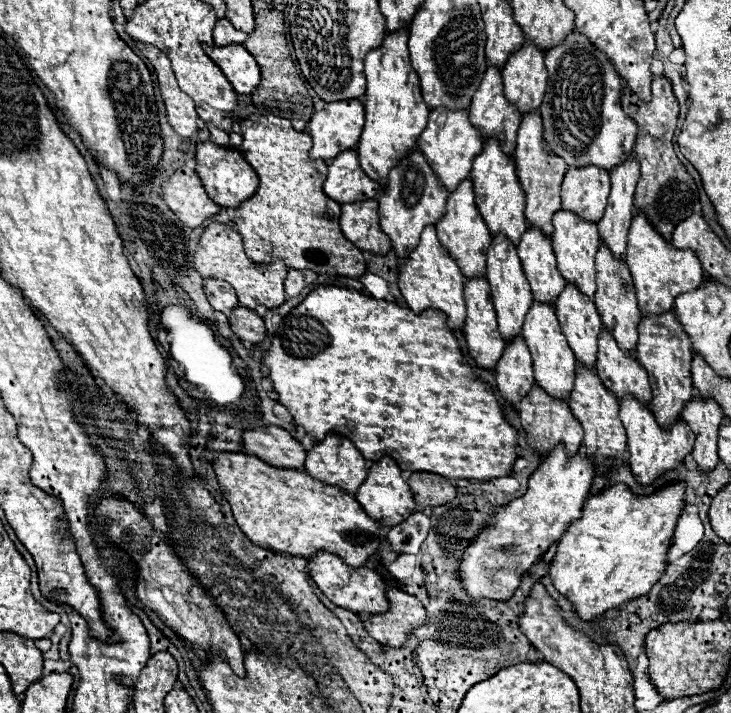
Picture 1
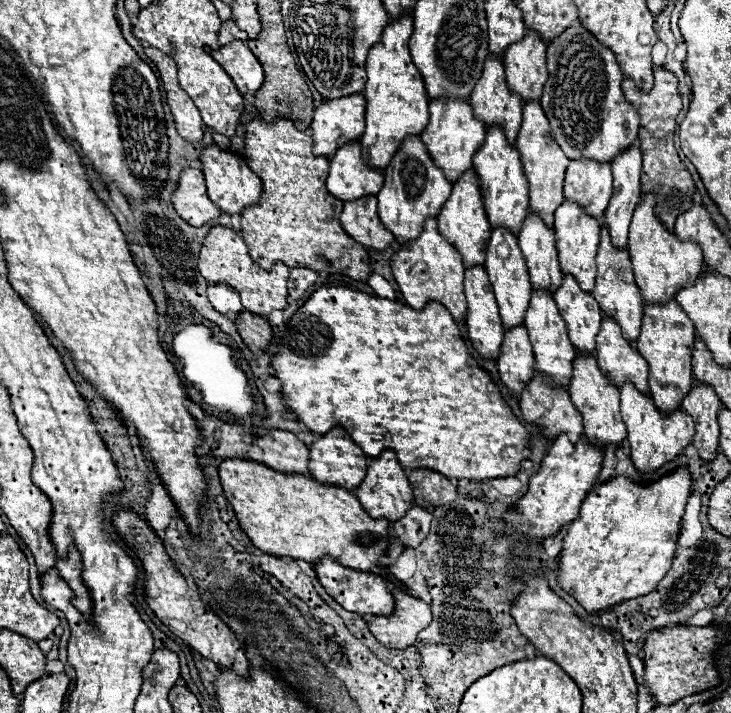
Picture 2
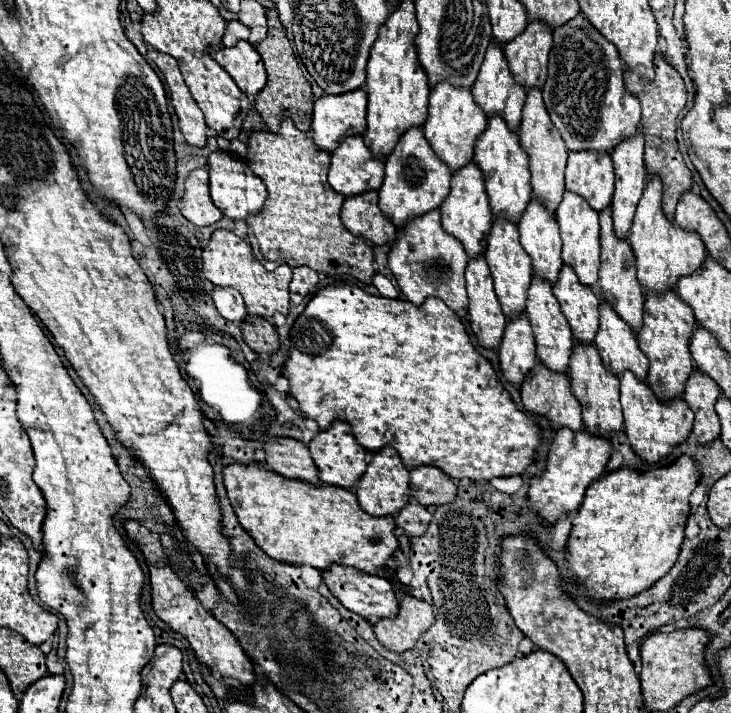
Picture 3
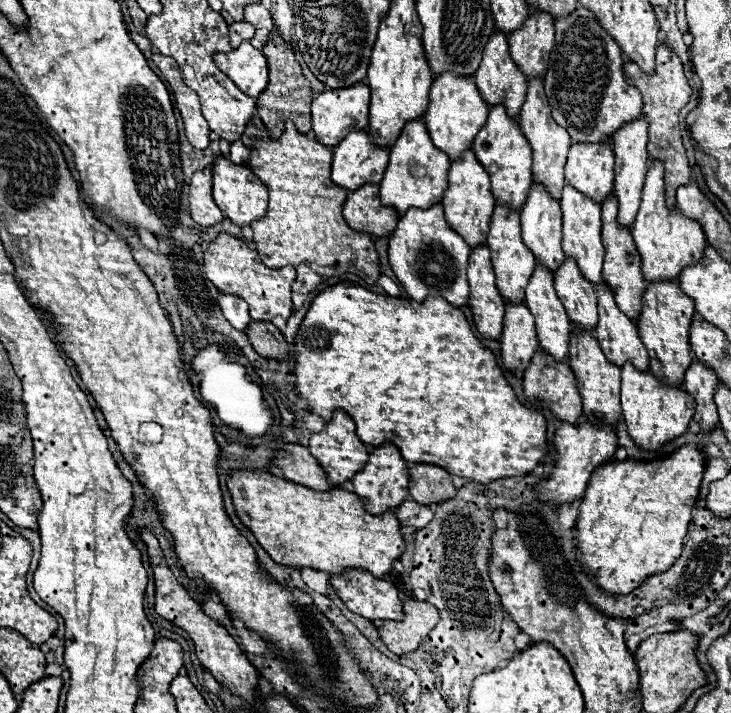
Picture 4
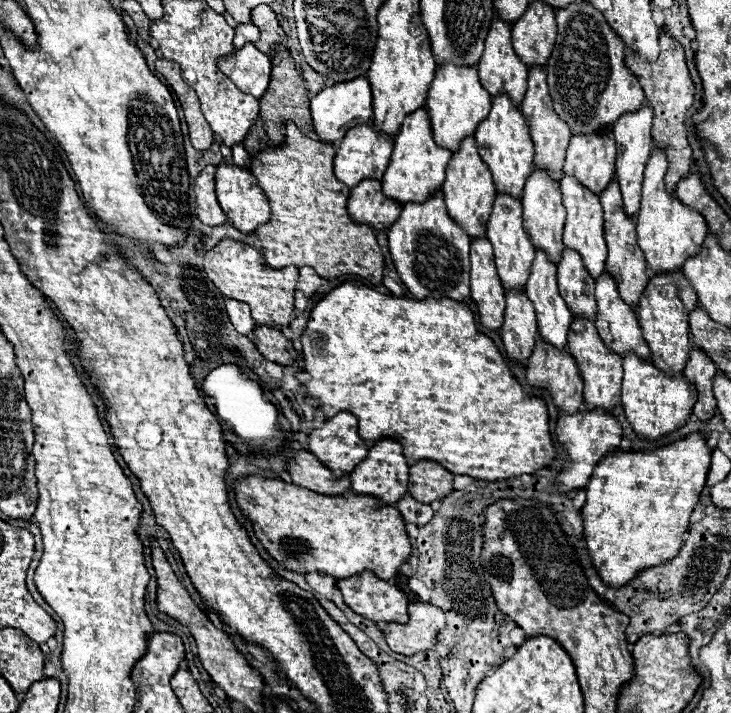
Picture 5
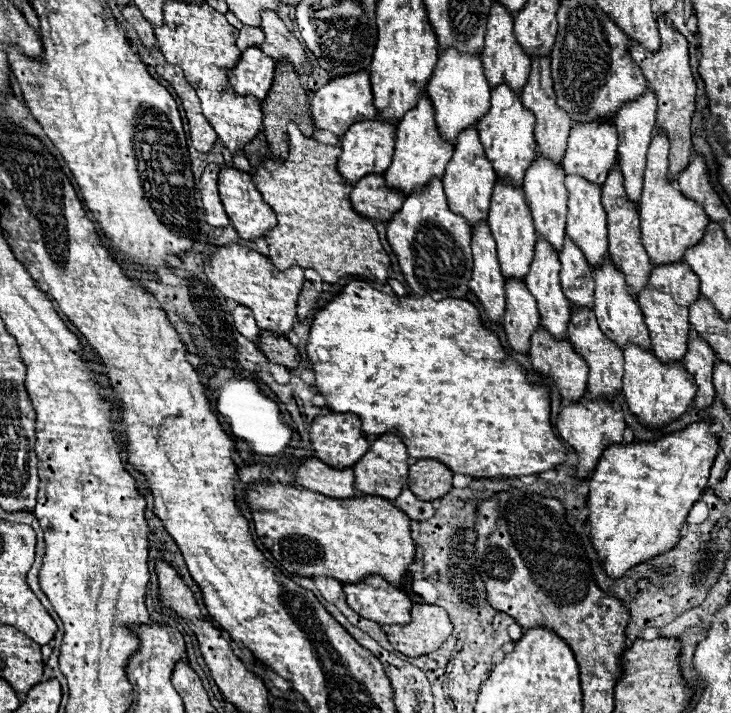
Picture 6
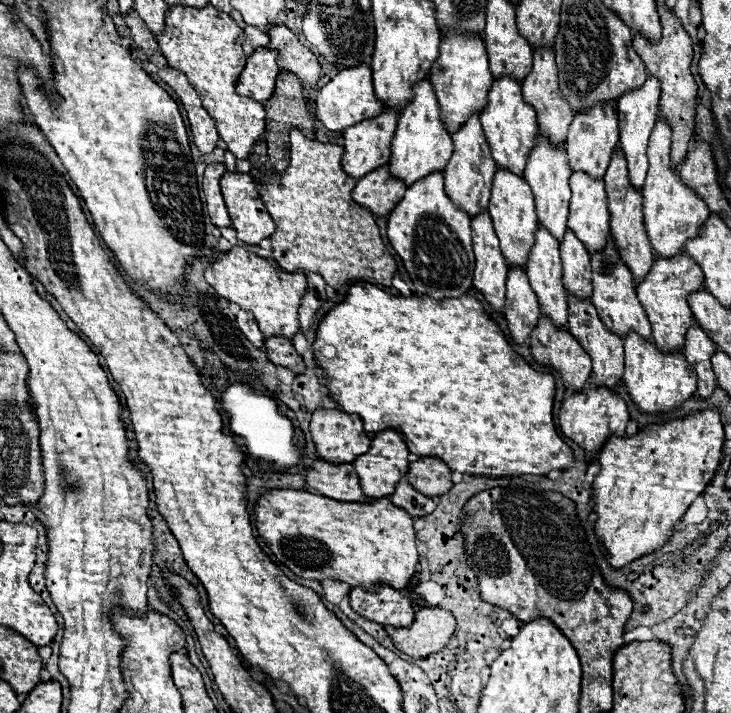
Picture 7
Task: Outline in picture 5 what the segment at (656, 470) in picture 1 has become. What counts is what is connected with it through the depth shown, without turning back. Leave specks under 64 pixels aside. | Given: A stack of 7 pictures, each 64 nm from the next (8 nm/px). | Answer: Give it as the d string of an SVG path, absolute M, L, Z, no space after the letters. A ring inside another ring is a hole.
M634 354L624 358L622 380L622 408L638 438L656 442L686 424L696 404L696 392L688 386L684 376L666 376L650 360L640 360Z

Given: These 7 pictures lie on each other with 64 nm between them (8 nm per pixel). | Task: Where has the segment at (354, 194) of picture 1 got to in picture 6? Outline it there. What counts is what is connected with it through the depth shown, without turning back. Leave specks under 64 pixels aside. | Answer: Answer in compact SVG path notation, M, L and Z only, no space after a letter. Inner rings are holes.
M366 120L366 122L356 122L350 126L350 130L342 136L342 154L338 156L338 172L340 176L350 182L356 184L360 178L368 176L368 174L382 174L392 160L392 152L394 152L394 126L392 124L384 124L380 120Z

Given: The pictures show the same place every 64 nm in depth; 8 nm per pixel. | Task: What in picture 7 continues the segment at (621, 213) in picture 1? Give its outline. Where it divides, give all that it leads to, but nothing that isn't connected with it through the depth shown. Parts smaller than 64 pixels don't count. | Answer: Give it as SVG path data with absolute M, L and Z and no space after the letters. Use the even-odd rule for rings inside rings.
M648 78L644 86L640 86L634 92L624 94L618 100L618 124L620 124L620 148L624 152L624 158L628 162L628 178L632 188L640 190L646 178L648 170L648 160L646 160L646 146L648 138L652 134L652 128L658 120L658 98L660 98L660 86L656 78Z

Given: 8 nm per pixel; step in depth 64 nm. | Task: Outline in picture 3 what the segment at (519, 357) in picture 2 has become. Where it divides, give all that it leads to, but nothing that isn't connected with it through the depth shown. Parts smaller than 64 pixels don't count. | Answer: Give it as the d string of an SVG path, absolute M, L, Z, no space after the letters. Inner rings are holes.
M520 314L518 318L506 324L498 356L504 378L510 384L520 386L526 374L536 366L536 346L534 346L532 326L526 314Z

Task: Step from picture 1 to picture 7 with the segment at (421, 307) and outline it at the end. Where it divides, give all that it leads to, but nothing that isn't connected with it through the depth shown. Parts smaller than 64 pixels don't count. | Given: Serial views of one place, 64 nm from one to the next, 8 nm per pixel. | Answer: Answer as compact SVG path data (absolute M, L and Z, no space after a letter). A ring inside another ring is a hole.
M434 172L408 186L404 200L388 216L388 240L414 284L414 290L434 300L460 298L472 288L474 254L470 218L444 192L442 172Z

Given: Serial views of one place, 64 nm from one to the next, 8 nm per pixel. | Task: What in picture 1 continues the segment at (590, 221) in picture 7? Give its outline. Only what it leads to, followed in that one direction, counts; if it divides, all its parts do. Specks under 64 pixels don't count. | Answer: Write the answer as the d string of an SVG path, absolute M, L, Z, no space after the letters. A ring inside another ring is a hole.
M558 210L554 216L554 234L552 234L552 248L556 254L556 264L562 274L562 278L568 284L574 284L582 294L594 296L596 294L596 274L594 274L594 256L600 248L600 238L598 238L598 228L592 222L584 222L572 212Z

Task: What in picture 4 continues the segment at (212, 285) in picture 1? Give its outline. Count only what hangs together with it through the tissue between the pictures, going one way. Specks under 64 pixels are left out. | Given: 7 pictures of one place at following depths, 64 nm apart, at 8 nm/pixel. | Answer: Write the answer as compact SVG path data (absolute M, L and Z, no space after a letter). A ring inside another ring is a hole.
M218 294L218 306L222 308L224 318L238 330L246 330L250 322L248 304L242 298L236 298L232 294Z

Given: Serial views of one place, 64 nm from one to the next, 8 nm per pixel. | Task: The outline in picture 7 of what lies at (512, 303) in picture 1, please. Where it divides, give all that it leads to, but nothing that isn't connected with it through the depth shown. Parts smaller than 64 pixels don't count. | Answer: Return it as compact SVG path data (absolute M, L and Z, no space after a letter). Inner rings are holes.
M498 170L494 176L494 186L492 186L492 198L488 204L488 212L496 230L496 236L500 240L500 250L502 256L508 264L508 268L526 268L530 250L534 246L534 234L538 228L536 222L536 210L534 210L534 196L530 186L522 176L516 176L508 170Z

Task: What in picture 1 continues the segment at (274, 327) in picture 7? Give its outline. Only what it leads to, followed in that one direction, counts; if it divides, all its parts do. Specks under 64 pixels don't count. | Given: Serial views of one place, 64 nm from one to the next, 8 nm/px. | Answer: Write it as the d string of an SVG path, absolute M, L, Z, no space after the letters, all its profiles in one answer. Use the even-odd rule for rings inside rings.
M212 222L210 226L206 226L204 234L198 240L196 252L194 252L194 268L198 270L200 276L208 276L208 278L222 278L226 280L236 296L240 306L246 306L250 310L256 310L258 306L266 306L266 308L276 308L286 300L284 294L284 278L286 278L286 264L282 260L274 260L266 266L252 262L242 248L242 238L240 234L226 224L218 224Z

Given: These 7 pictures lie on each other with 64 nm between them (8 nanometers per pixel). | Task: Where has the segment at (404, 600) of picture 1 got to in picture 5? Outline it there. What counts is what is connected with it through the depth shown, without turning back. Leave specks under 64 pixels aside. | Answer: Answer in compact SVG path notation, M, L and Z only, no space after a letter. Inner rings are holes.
M412 602L408 604L408 616L410 620L406 624L382 624L388 646L404 656L430 650L436 644L438 630L446 626L444 612L428 602Z

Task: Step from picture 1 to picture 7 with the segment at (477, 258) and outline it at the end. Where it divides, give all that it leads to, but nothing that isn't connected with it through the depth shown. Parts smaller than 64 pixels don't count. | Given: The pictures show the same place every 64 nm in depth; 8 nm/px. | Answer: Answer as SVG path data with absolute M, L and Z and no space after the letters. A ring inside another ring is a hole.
M478 114L468 118L468 122L456 134L452 134L452 140L454 140L454 154L452 154L452 158L444 170L446 194L460 210L464 210L470 218L474 218L480 212L486 212L488 202L490 202L492 180L494 180L496 170L498 170L492 156L490 156L490 148L488 148L488 142L484 138Z

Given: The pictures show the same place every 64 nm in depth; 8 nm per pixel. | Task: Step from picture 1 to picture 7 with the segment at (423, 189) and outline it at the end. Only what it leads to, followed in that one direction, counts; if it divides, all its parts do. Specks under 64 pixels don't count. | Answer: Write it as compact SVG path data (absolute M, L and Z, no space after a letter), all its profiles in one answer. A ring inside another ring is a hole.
M422 80L414 88L414 100L398 116L398 126L392 140L392 158L390 158L390 176L402 180L406 186L412 186L420 178L432 172L444 172L452 156L452 138L440 122L440 108L434 96L432 84Z

